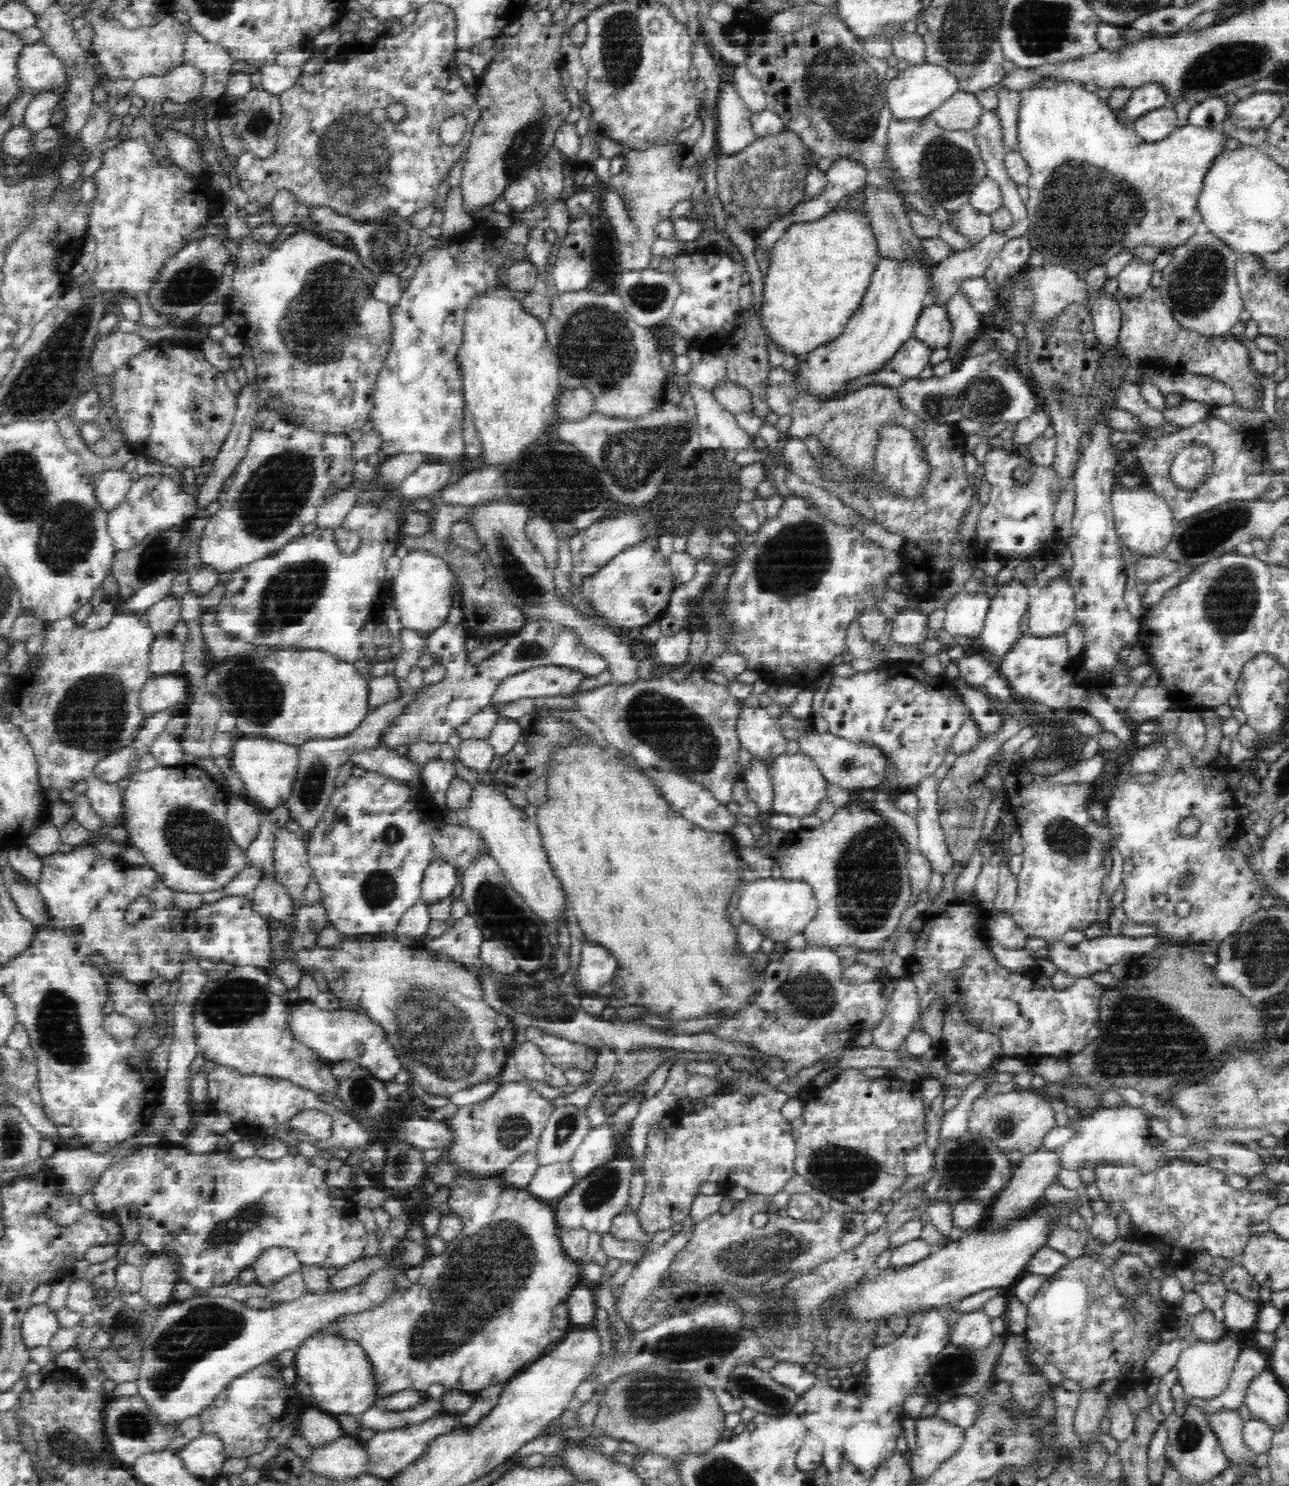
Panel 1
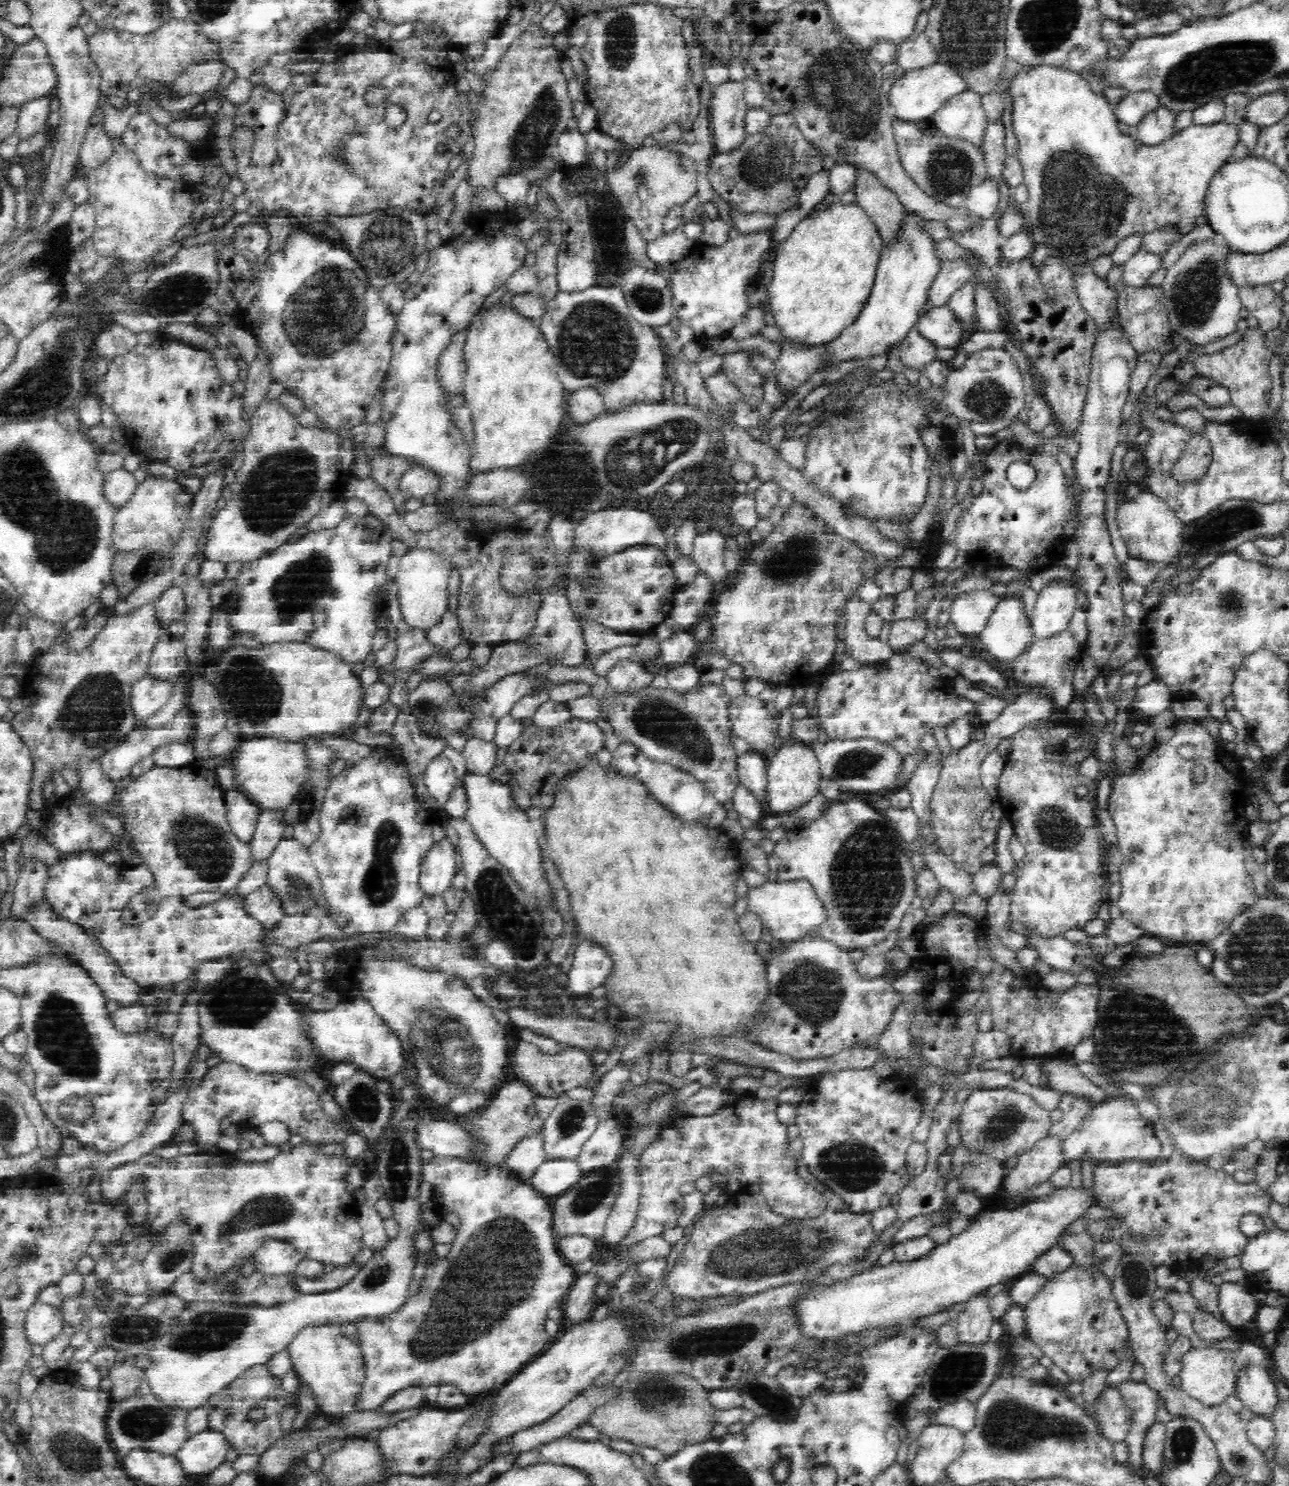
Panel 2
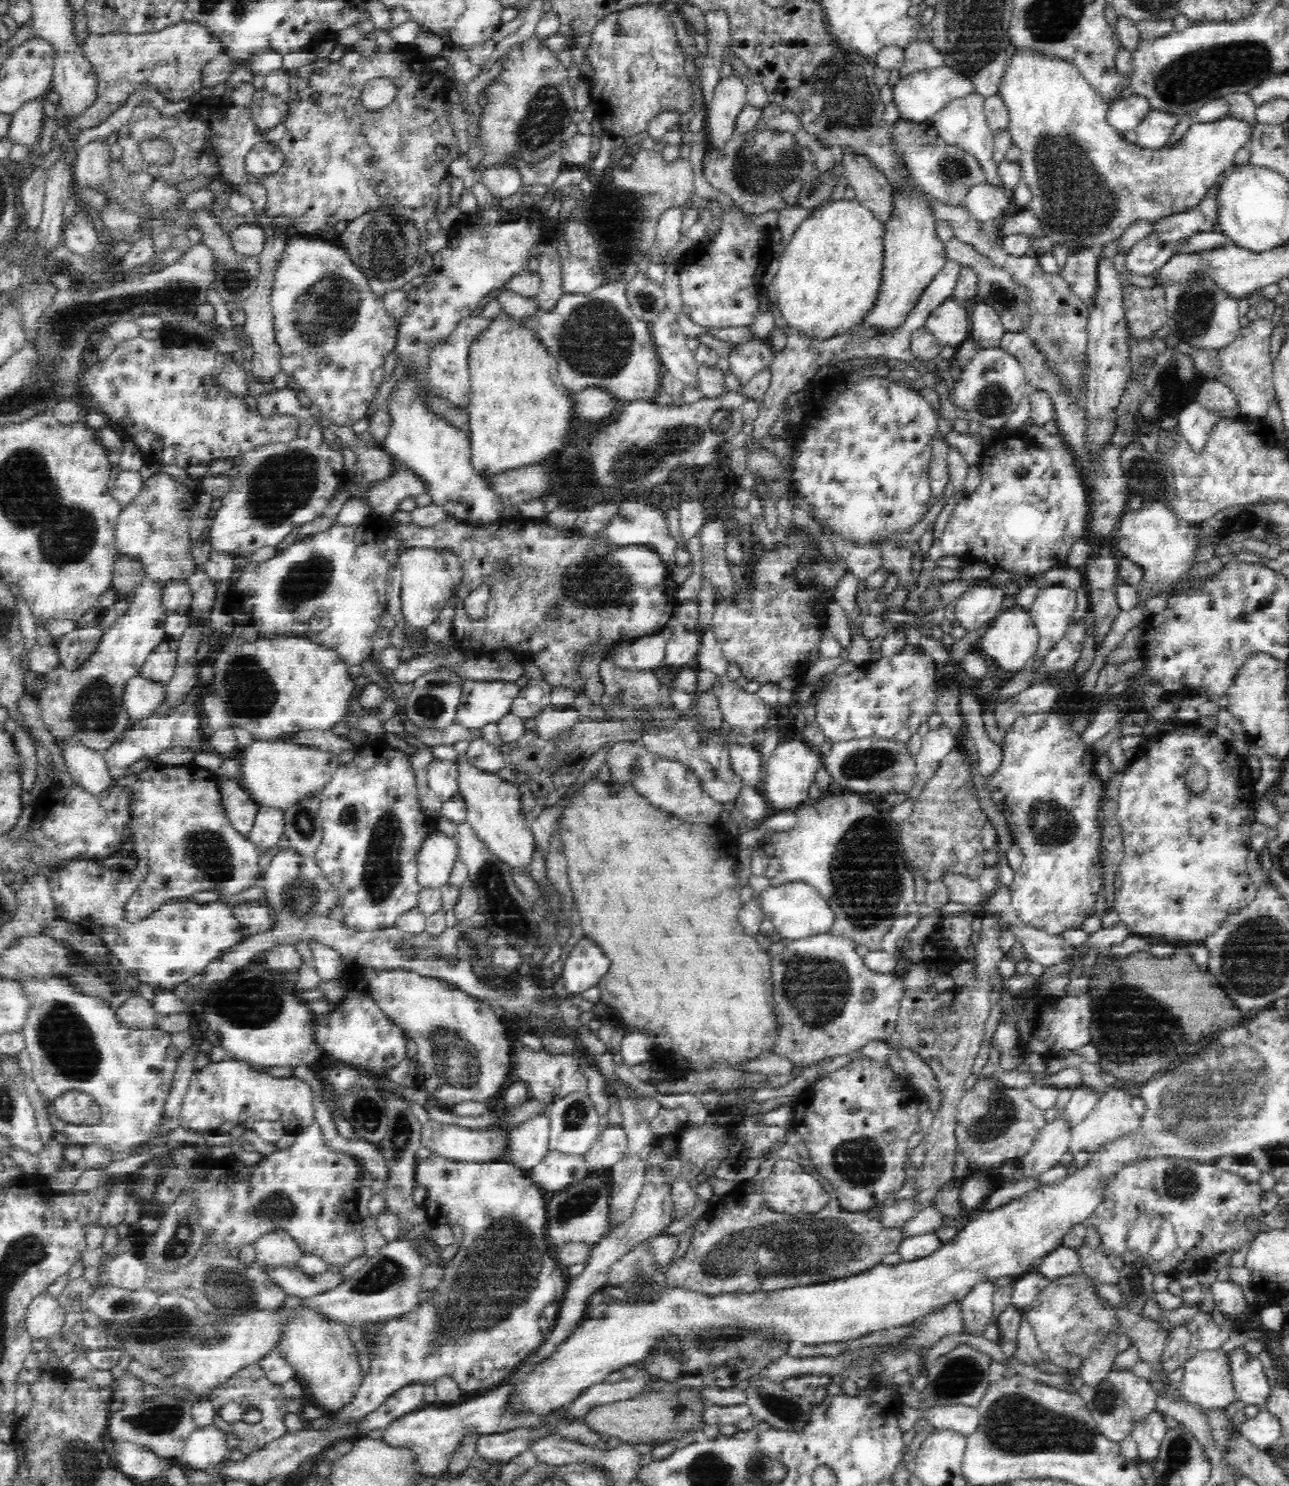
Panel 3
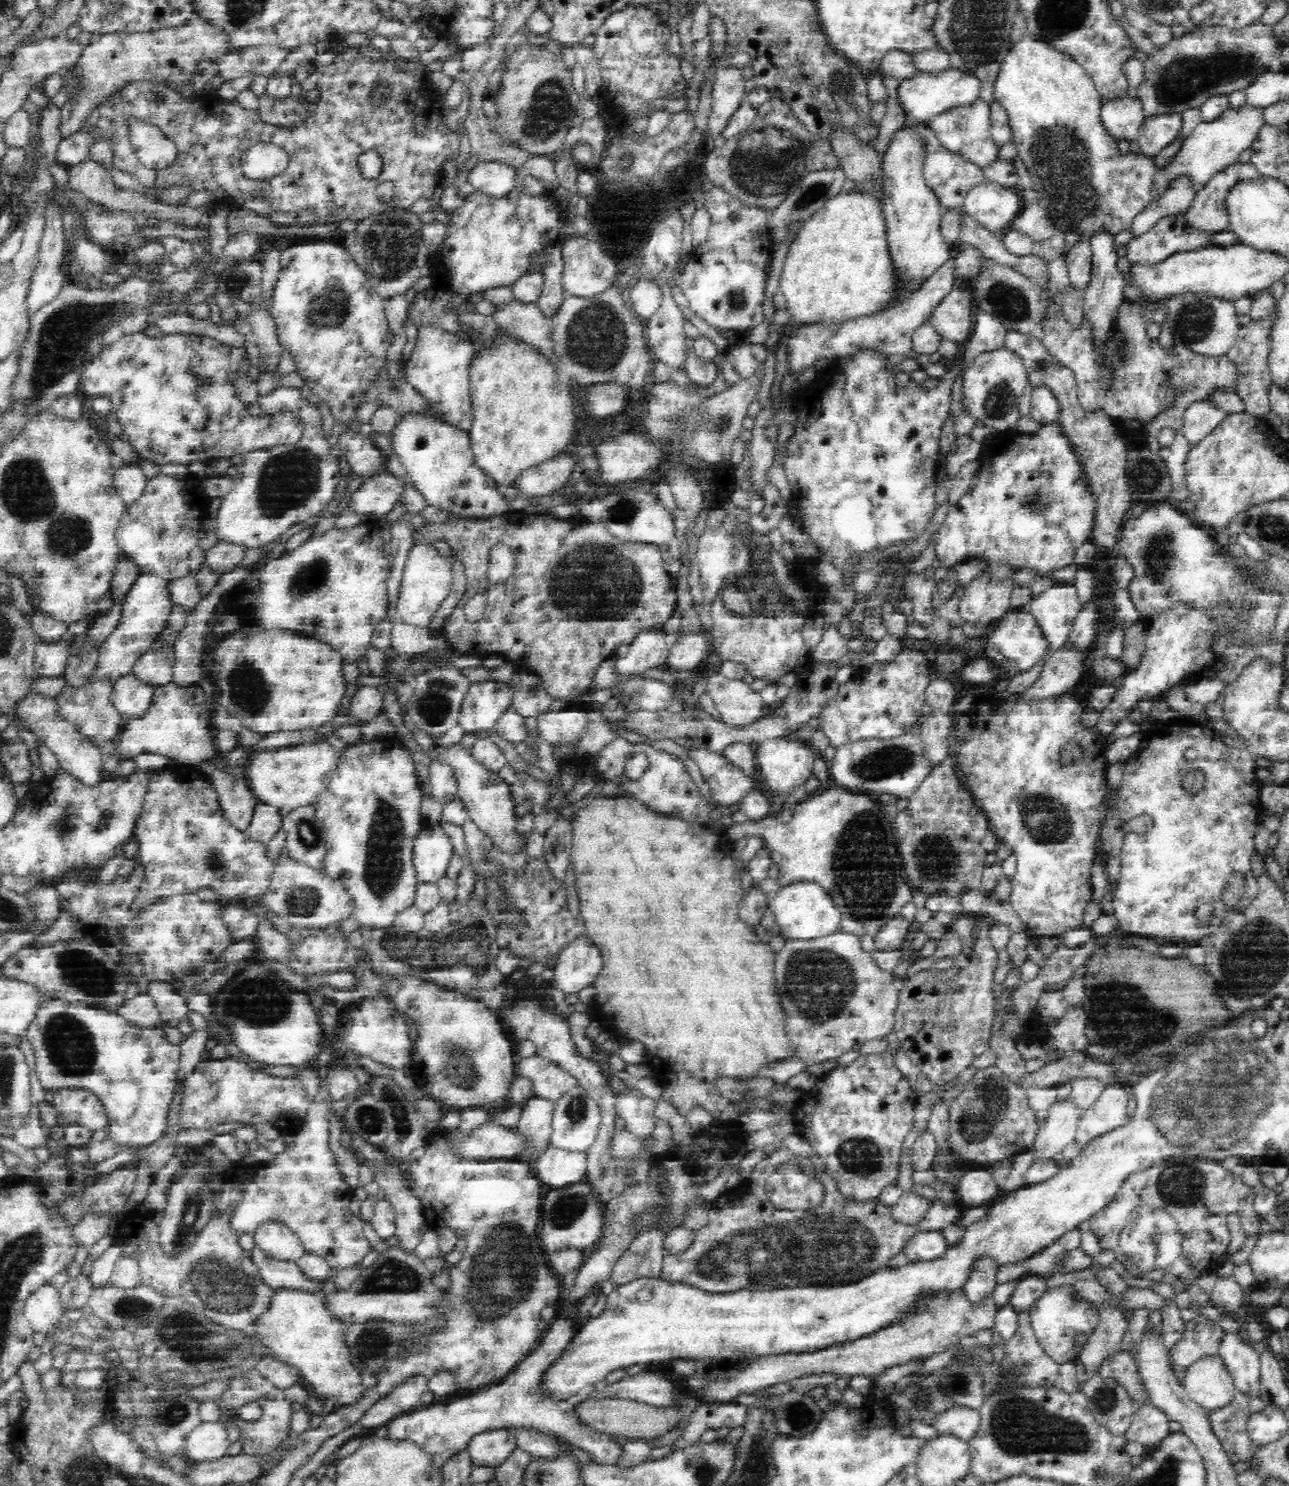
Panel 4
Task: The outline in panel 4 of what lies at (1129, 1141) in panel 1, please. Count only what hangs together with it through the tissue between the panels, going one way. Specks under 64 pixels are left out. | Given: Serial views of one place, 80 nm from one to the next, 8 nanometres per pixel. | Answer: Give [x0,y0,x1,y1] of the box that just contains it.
[1076,1083,1130,1147]

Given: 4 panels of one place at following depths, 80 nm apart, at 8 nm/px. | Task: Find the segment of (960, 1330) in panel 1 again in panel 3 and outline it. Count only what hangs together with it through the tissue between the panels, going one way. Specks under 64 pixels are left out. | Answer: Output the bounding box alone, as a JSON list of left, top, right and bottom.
[962,1277,995,1334]

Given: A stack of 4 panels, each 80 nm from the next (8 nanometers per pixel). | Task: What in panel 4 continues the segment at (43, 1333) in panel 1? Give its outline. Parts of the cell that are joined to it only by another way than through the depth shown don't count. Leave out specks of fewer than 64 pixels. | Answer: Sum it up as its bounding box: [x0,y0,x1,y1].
[25,1281,63,1331]

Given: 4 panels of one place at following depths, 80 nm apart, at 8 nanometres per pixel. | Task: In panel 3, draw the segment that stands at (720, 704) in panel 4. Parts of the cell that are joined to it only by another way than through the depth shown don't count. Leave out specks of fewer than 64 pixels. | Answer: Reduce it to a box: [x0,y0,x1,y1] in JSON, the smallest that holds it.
[710,675,772,731]

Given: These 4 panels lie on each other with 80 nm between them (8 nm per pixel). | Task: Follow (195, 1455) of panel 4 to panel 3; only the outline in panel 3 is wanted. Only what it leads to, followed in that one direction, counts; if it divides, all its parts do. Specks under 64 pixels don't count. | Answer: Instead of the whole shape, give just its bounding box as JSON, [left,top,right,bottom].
[180,1423,228,1468]

